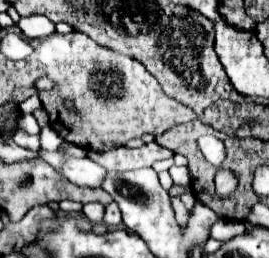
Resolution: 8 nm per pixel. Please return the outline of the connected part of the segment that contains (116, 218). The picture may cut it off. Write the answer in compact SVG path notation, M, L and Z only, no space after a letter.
M111 202L111 204L105 208L105 220L103 220L103 224L111 226L111 228L117 228L117 226L121 224L121 212L119 212L119 208L117 208L115 202Z

